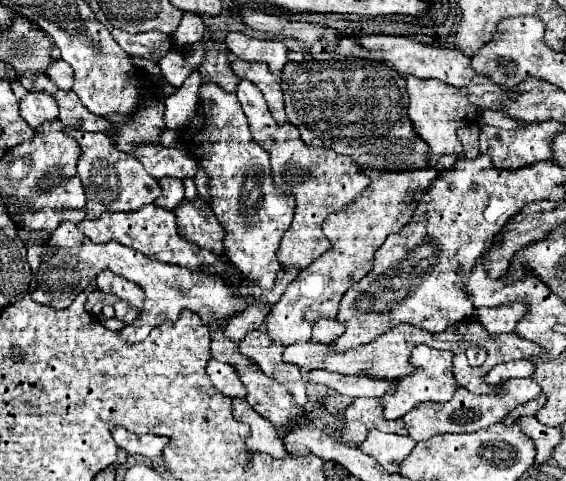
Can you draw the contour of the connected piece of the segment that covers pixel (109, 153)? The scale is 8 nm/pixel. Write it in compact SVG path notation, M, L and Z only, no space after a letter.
M66 129L66 135L72 135L82 147L82 157L78 159L78 175L86 191L86 217L96 219L104 211L138 211L140 207L154 203L160 195L158 181L148 175L142 163L118 151L104 133L82 133L78 129Z

